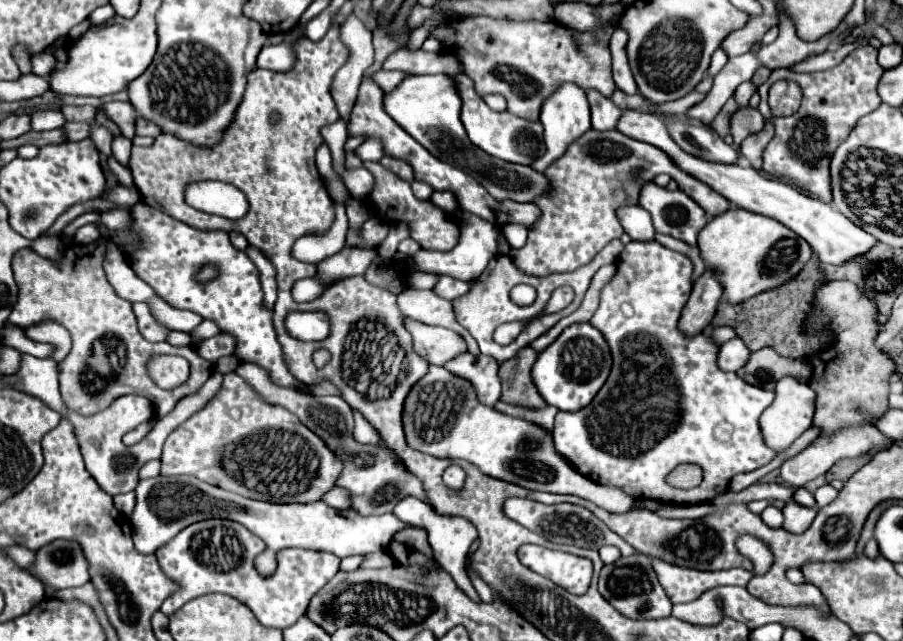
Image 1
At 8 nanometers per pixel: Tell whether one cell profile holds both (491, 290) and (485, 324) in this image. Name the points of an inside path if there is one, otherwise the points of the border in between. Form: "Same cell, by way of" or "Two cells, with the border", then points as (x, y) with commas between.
Same cell, by way of (483, 307)

